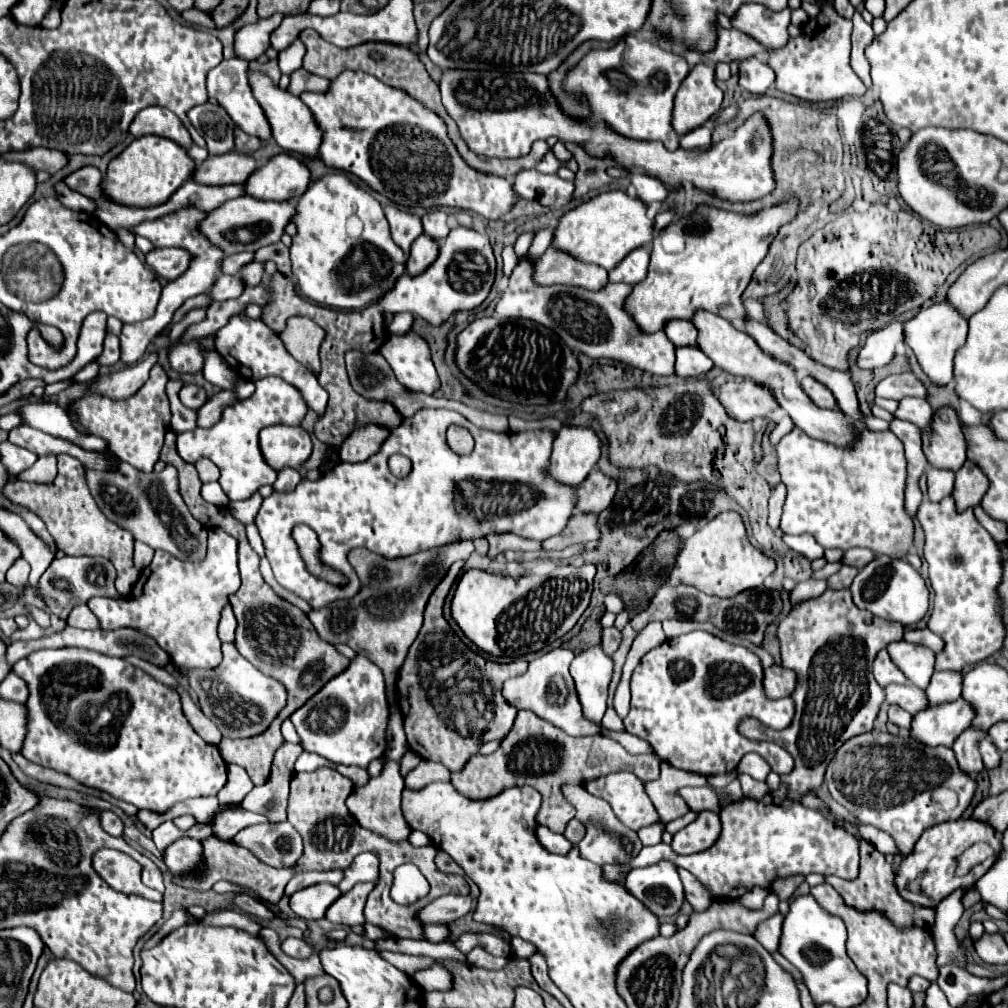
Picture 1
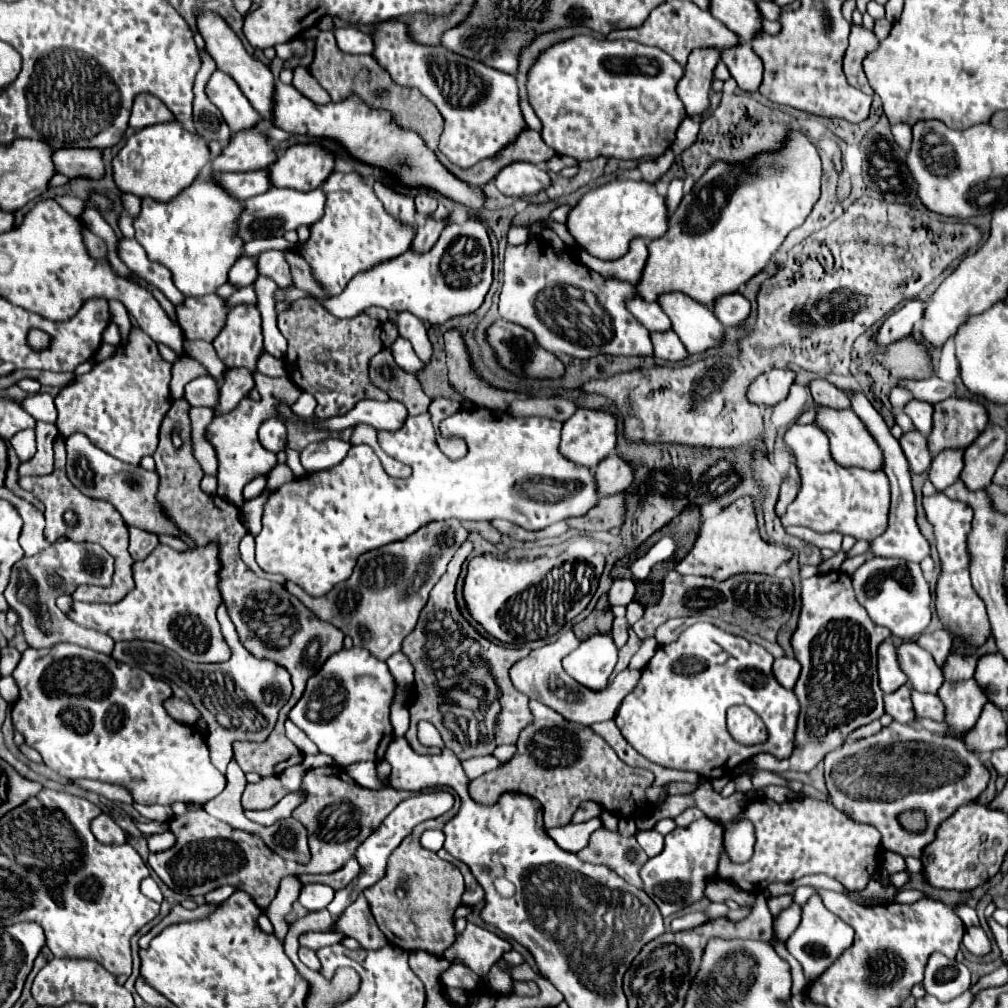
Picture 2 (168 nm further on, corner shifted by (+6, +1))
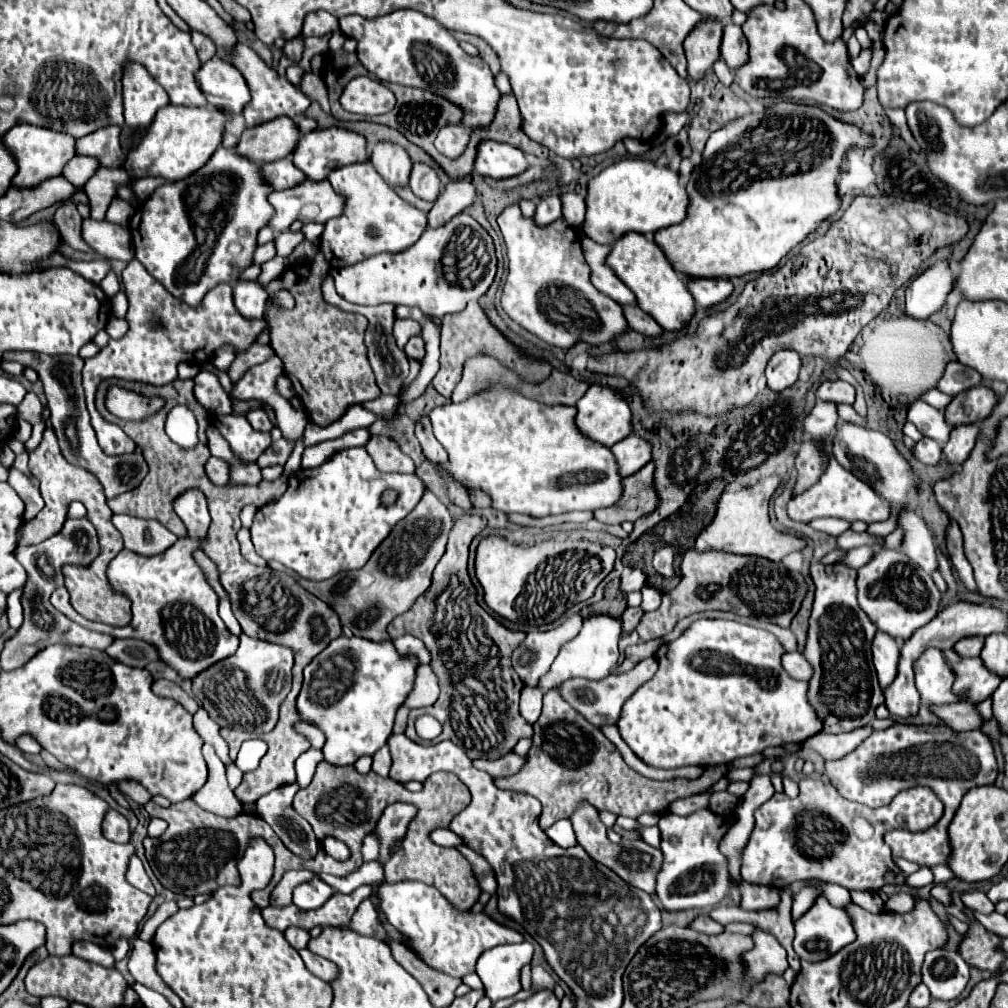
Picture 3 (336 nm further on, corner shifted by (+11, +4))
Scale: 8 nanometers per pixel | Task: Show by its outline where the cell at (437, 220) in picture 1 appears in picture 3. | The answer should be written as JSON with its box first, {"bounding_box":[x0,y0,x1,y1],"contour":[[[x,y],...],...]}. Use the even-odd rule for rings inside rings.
{"bounding_box":[411,164,441,200],"contour":[[[413,164],[411,170],[411,188],[413,192],[423,200],[435,200],[441,188],[441,180],[437,176],[437,170],[429,164]]]}

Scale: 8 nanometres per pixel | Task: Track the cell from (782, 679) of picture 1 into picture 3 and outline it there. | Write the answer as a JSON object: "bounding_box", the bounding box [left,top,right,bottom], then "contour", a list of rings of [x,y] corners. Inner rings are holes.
{"bounding_box":[783,652,813,680],"contour":[[[787,652],[783,656],[783,668],[795,680],[809,680],[813,676],[813,666],[805,660],[805,656],[801,652]]]}

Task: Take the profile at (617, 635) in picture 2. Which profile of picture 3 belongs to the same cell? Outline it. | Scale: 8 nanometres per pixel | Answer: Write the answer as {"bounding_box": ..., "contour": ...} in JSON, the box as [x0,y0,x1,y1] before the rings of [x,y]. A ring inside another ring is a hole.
{"bounding_box":[621,606,645,632],"contour":[[[637,606],[637,608],[627,608],[625,614],[621,616],[621,620],[623,620],[623,632],[633,632],[643,614],[645,614],[645,612],[643,612],[641,606]]]}

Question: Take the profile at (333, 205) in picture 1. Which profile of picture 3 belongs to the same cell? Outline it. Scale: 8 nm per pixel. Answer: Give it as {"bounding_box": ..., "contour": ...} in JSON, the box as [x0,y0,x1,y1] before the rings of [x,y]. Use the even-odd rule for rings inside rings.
{"bounding_box":[321,162,427,268],"contour":[[[369,162],[333,170],[333,174],[329,174],[329,182],[347,198],[345,214],[341,218],[329,220],[321,236],[321,250],[333,268],[351,266],[383,252],[403,252],[413,246],[427,228],[427,212],[399,198]],[[371,226],[377,230],[377,236],[369,234]]]}

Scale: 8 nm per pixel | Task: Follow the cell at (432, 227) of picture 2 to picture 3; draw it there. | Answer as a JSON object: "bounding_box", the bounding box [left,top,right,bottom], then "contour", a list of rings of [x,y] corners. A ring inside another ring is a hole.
{"bounding_box":[429,180,477,228],"contour":[[[451,180],[445,190],[433,202],[429,212],[429,228],[439,228],[447,224],[453,216],[471,206],[477,198],[477,188],[471,180]]]}

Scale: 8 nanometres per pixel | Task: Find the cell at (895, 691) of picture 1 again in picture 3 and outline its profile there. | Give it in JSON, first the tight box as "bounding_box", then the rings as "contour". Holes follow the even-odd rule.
{"bounding_box":[931,702,983,732],"contour":[[[961,702],[957,706],[931,706],[933,712],[943,718],[949,728],[961,732],[961,730],[979,730],[983,726],[983,716],[977,712],[977,704],[973,702]]]}

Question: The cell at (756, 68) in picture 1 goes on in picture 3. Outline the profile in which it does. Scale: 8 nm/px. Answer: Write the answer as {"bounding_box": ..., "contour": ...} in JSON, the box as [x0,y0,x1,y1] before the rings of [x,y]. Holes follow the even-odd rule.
{"bounding_box":[721,22,747,70],"contour":[[[727,22],[723,28],[723,42],[721,42],[721,56],[727,62],[731,70],[741,66],[741,62],[747,62],[747,40],[741,32],[741,26]]]}

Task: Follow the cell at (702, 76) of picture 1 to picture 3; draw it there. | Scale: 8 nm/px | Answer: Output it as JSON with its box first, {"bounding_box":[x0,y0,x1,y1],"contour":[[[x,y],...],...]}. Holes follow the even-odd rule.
{"bounding_box":[683,18,723,80],"contour":[[[715,18],[701,20],[685,38],[683,48],[687,56],[687,70],[689,76],[699,80],[703,74],[715,64],[719,58],[719,44],[721,44],[723,24]]]}

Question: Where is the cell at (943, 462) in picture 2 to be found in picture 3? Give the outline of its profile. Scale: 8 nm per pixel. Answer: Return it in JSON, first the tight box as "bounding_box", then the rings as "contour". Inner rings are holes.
{"bounding_box":[943,424,979,464],"contour":[[[977,424],[955,426],[953,432],[951,432],[949,442],[943,446],[943,458],[951,464],[961,464],[963,460],[967,460],[973,446],[975,446],[977,434],[979,434]]]}

